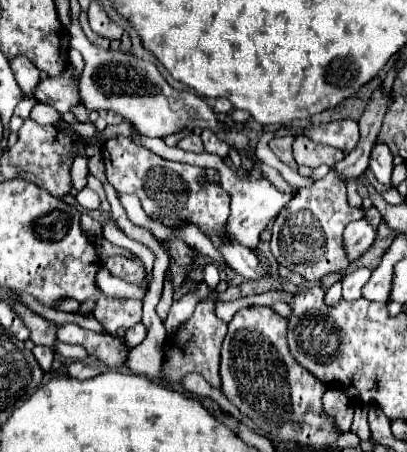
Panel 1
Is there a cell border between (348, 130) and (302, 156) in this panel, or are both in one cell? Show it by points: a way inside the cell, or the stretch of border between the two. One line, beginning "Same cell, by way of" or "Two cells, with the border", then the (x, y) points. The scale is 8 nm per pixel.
Two cells, with the border (302, 134), (314, 141), (314, 143), (323, 143), (324, 145), (335, 147), (342, 150), (343, 154), (345, 154)

